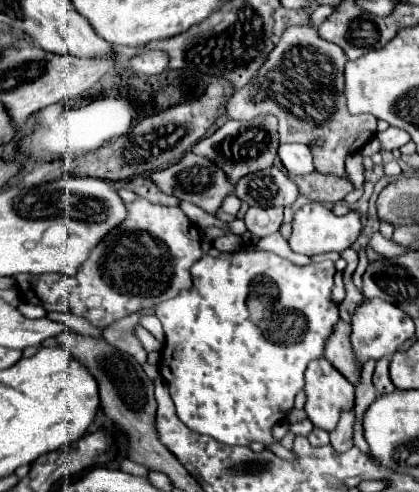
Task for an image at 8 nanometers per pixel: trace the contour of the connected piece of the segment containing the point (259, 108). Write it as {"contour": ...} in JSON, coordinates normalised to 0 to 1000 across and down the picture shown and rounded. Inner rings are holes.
{"contour":[[[742,51],[723,55],[690,55],[675,63],[666,87],[637,116],[632,132],[613,152],[566,189],[556,189],[537,213],[537,234],[551,246],[589,246],[628,230],[647,230],[666,242],[666,274],[671,291],[728,291],[742,295],[757,278],[771,278],[771,295],[747,303],[747,319],[757,331],[757,348],[766,352],[795,352],[819,360],[823,356],[823,319],[838,311],[852,311],[895,270],[900,270],[900,242],[895,238],[847,238],[833,234],[823,217],[823,193],[819,193],[819,140],[823,140],[823,108],[800,87],[771,83],[757,71],[757,59]]]}

